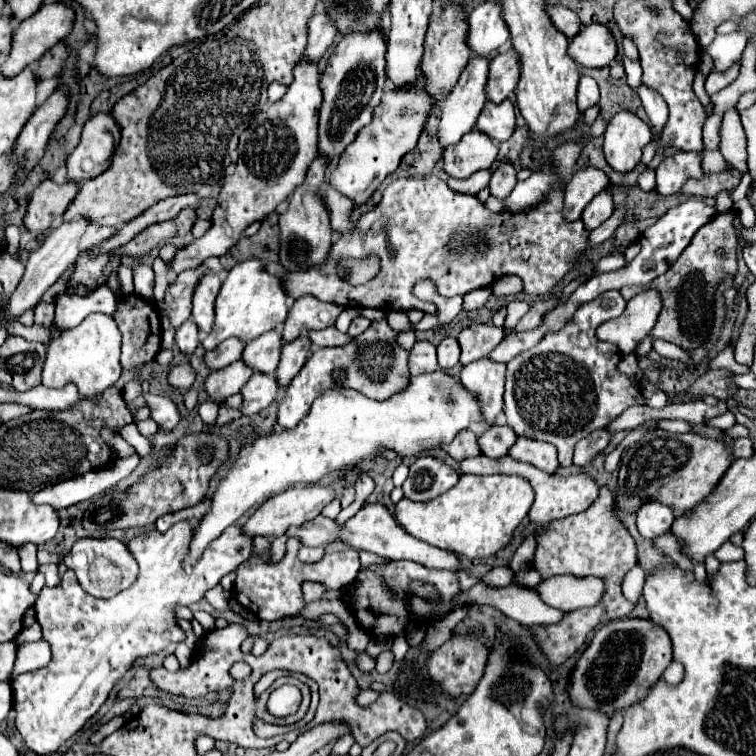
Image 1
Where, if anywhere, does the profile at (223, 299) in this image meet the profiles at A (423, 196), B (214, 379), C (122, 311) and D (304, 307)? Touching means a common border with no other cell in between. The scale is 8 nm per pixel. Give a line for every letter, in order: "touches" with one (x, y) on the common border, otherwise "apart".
A: touches (283, 289)
B: apart
C: apart
D: touches (285, 317)

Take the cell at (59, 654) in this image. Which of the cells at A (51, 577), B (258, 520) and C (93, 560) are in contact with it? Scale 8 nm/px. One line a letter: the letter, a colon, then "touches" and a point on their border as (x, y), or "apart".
A: touches (53, 586)
B: touches (245, 535)
C: touches (120, 590)

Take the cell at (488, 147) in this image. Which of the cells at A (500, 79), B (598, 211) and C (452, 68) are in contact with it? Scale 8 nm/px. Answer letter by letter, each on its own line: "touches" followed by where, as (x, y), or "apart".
A: apart
B: apart
C: apart

